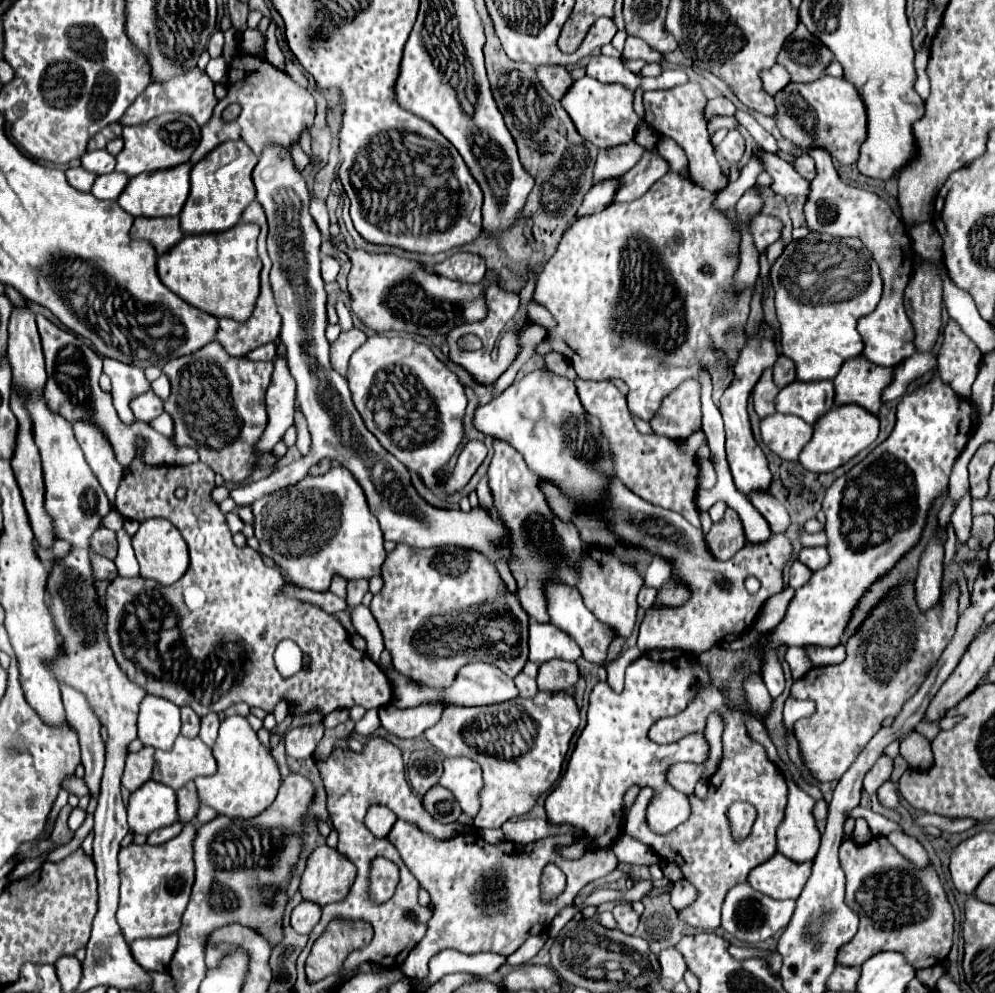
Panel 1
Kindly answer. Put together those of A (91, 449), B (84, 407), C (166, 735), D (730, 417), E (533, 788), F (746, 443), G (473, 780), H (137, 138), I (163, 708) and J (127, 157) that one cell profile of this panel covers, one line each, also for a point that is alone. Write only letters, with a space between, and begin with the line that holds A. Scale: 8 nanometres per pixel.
A
B
C I
D F
E
G
H J

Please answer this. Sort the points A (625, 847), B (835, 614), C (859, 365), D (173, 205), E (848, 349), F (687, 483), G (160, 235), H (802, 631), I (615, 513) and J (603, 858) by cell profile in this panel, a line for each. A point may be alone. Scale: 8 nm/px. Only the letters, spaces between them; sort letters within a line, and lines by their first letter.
A
B H
C
D
E
F
G
I
J

